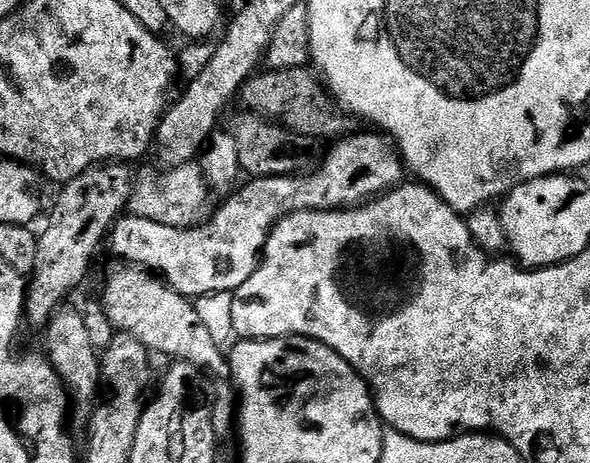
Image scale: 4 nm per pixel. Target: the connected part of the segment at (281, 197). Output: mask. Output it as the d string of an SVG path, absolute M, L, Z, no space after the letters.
M353 133L335 140L329 146L332 148L329 149L328 156L325 157L324 164L320 168L317 166L307 173L295 175L249 178L245 187L237 186L225 198L229 199L221 205L212 219L208 221L206 219L195 227L158 225L158 221L143 219L131 213L125 214L112 224L106 247L109 247L125 264L145 268L163 277L168 286L174 288L178 294L186 296L187 299L195 301L207 295L228 291L234 293L242 285L246 285L246 281L250 281L250 277L254 277L254 273L260 268L268 233L276 226L278 220L285 219L298 211L334 211L355 207L405 182L406 168L396 144L383 133L360 134Z

